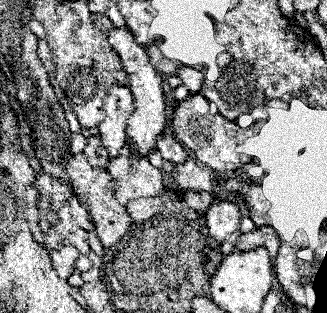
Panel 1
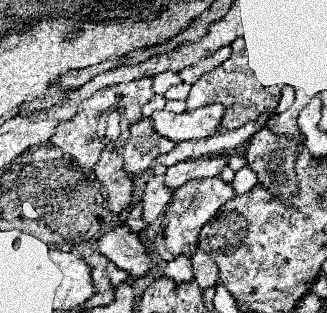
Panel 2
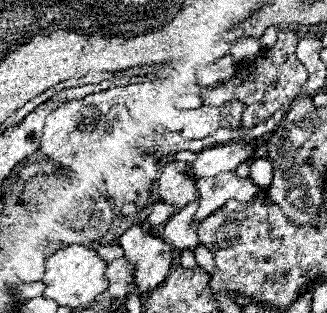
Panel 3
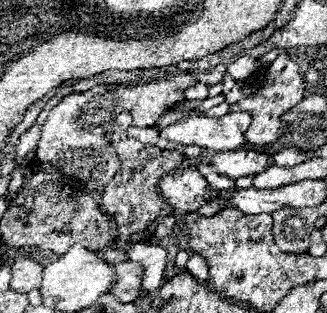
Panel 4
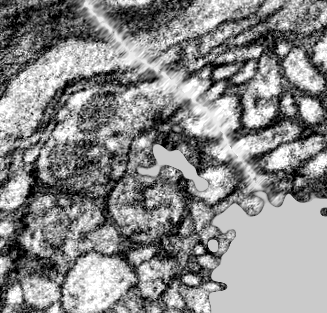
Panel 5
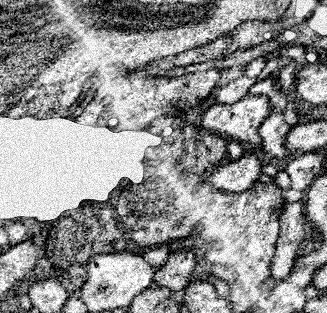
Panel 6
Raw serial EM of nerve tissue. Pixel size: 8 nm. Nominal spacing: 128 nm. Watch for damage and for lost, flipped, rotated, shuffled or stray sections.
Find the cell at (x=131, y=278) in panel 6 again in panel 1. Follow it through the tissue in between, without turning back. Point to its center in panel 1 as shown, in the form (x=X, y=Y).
(x=240, y=283)

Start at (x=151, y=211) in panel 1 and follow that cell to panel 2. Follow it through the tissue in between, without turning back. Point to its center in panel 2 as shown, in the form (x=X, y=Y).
(x=110, y=171)

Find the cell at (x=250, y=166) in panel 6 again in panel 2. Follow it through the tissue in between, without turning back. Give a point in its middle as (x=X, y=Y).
(x=156, y=197)

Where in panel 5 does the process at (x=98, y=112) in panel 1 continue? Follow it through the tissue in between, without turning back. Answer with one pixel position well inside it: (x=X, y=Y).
(x=261, y=98)

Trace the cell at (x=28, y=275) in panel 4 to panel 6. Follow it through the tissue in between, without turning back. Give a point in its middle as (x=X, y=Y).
(x=48, y=297)

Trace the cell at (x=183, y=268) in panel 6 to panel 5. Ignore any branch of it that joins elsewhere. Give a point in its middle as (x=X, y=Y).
(x=153, y=277)

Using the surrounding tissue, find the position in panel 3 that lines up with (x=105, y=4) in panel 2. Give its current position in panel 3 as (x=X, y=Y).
(x=101, y=8)

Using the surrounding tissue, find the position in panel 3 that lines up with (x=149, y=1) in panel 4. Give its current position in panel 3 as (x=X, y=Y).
(x=143, y=1)

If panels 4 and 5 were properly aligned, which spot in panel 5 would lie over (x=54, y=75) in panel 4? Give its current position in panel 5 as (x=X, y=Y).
(x=45, y=83)

